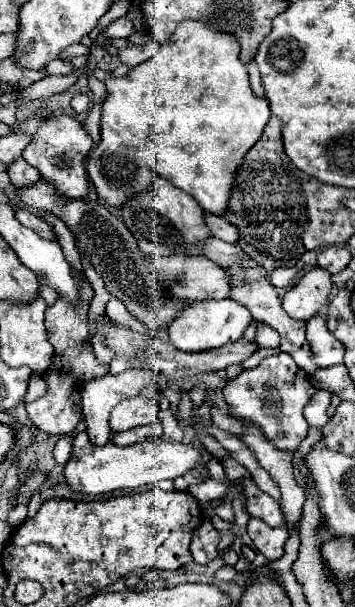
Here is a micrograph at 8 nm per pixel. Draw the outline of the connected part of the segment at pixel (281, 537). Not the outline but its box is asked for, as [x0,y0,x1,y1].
[247,518,287,560]

